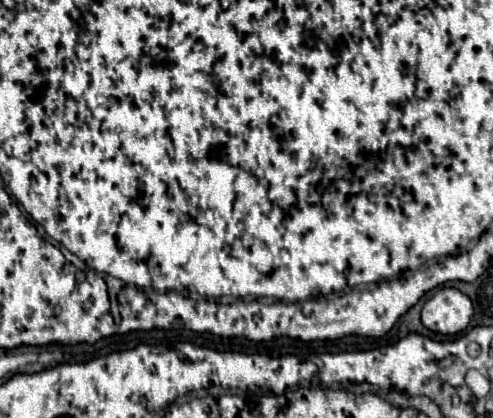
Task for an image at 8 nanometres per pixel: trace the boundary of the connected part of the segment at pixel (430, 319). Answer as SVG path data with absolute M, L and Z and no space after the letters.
M443 287L423 305L421 321L431 331L455 335L469 325L471 315L471 299L455 287Z

